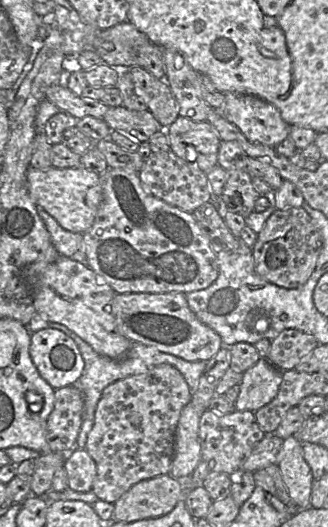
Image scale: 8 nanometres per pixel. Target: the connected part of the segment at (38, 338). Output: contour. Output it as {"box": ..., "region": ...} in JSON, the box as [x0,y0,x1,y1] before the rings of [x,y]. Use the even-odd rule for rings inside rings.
{"box":[30,328,84,389],"region":[[[55,328],[31,333],[30,356],[40,376],[54,389],[74,385],[83,372],[84,360],[77,345]]]}

